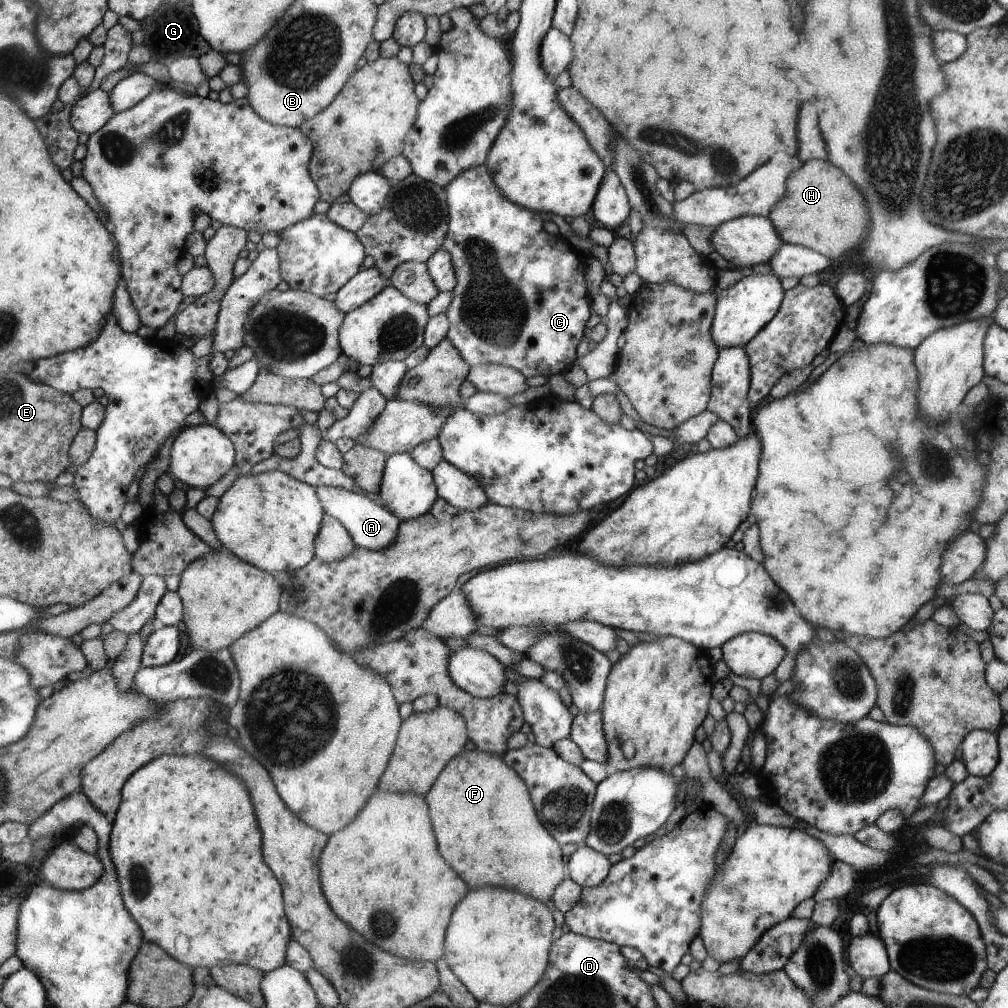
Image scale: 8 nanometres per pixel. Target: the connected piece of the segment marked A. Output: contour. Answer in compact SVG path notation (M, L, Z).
M317 485L314 486L314 491L322 503L323 512L341 522L343 528L347 529L354 544L358 547L378 551L383 547L388 547L388 544L394 541L400 520L393 513L378 505L377 501L341 487Z

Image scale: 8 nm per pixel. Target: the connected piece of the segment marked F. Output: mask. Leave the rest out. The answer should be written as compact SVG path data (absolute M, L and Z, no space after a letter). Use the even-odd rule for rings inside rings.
M465 750L454 756L447 764L447 772L439 776L439 784L427 792L425 800L431 804L431 824L435 824L435 840L439 840L439 852L443 852L447 864L471 884L471 888L481 886L501 886L517 890L539 902L549 903L555 887L563 878L563 864L559 843L545 832L539 824L538 813L534 808L528 788L521 777L502 759L486 752Z

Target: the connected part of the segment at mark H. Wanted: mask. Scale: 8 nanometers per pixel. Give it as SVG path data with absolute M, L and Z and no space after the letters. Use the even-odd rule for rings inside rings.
M811 159L790 173L785 186L783 196L768 214L783 243L810 248L831 260L865 240L869 232L867 206L859 190L839 168Z

